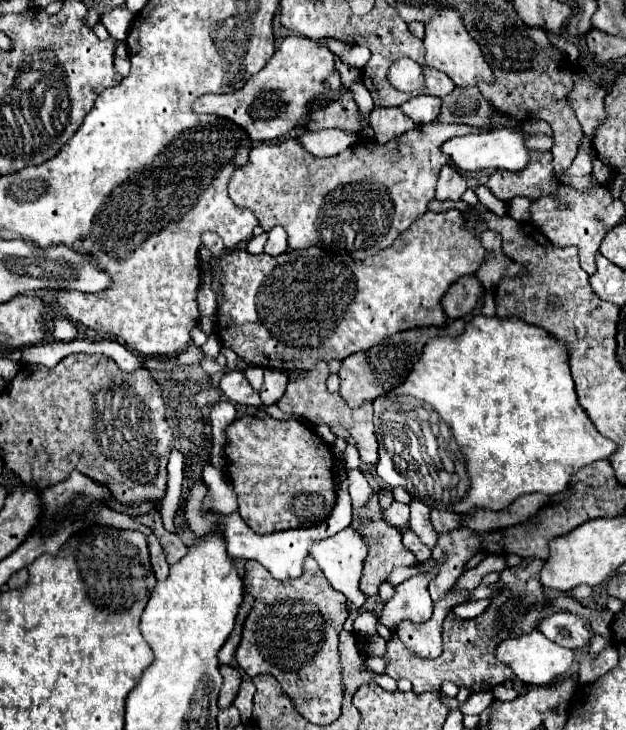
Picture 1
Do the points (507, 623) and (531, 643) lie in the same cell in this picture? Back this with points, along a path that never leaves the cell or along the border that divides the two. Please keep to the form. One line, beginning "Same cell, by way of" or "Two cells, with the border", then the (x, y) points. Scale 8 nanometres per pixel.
Two cells, with the border (517, 678), (511, 666), (498, 660), (496, 656), (497, 647), (505, 639), (514, 639), (538, 629)

